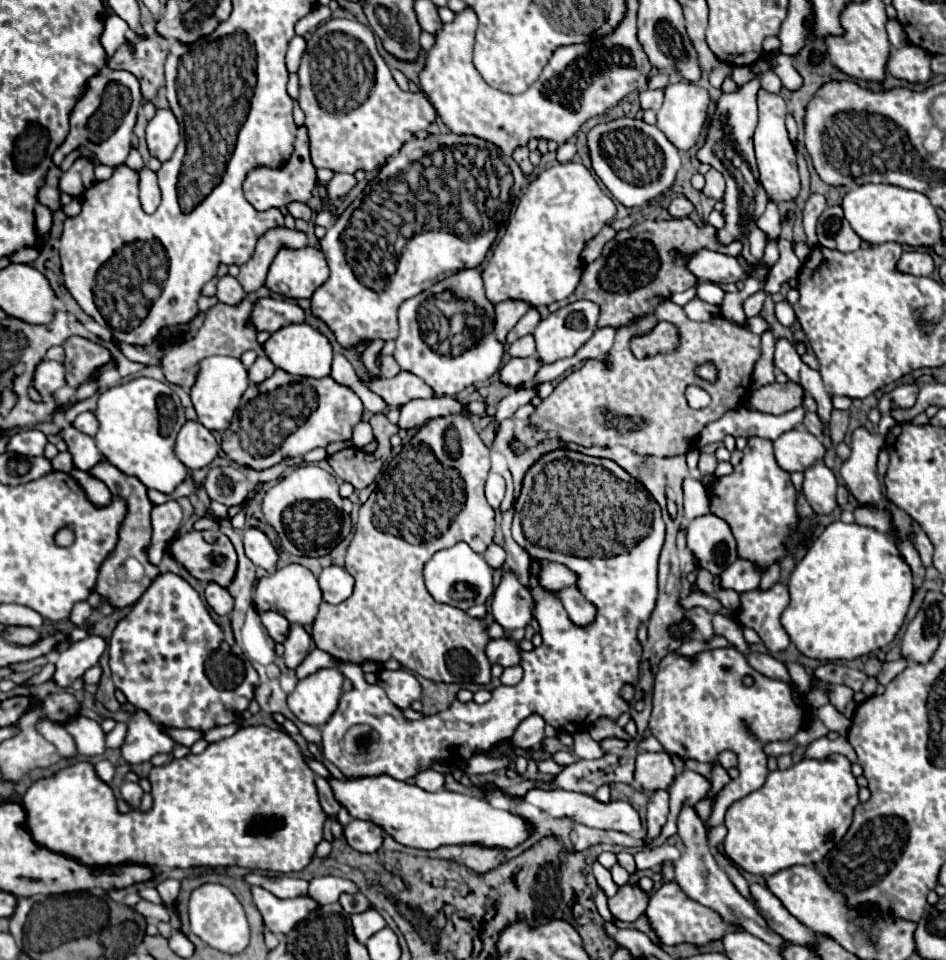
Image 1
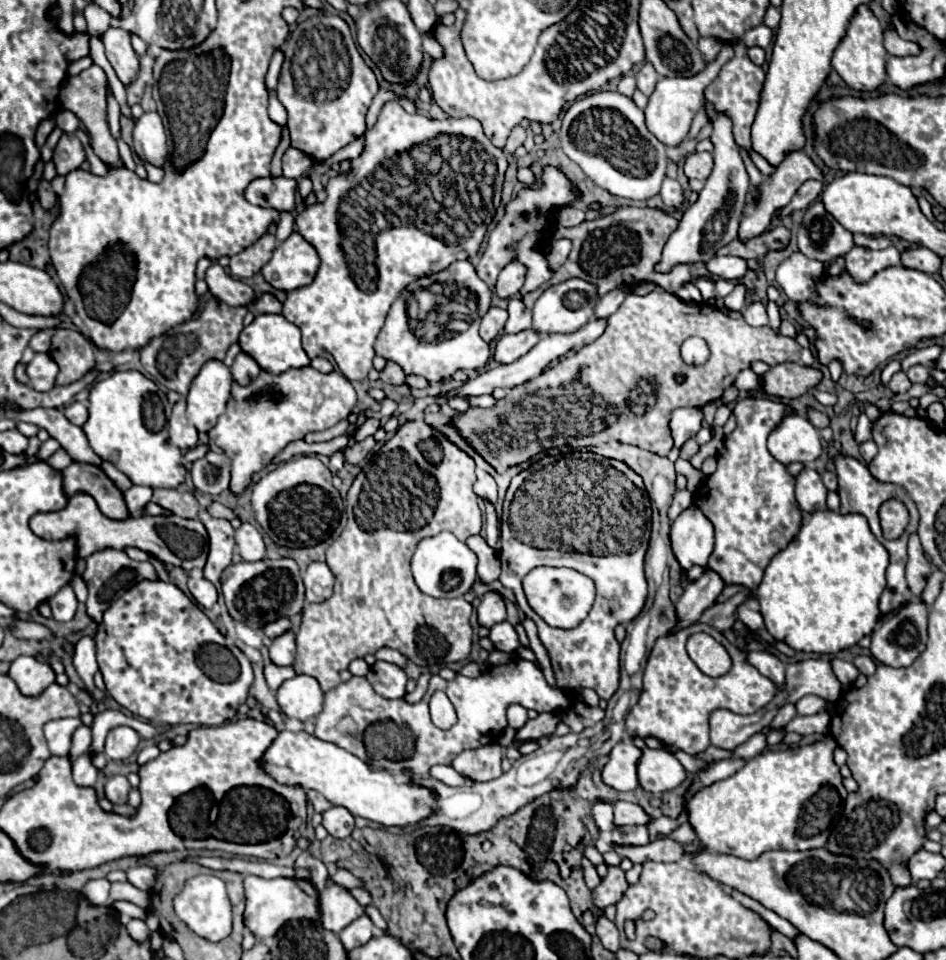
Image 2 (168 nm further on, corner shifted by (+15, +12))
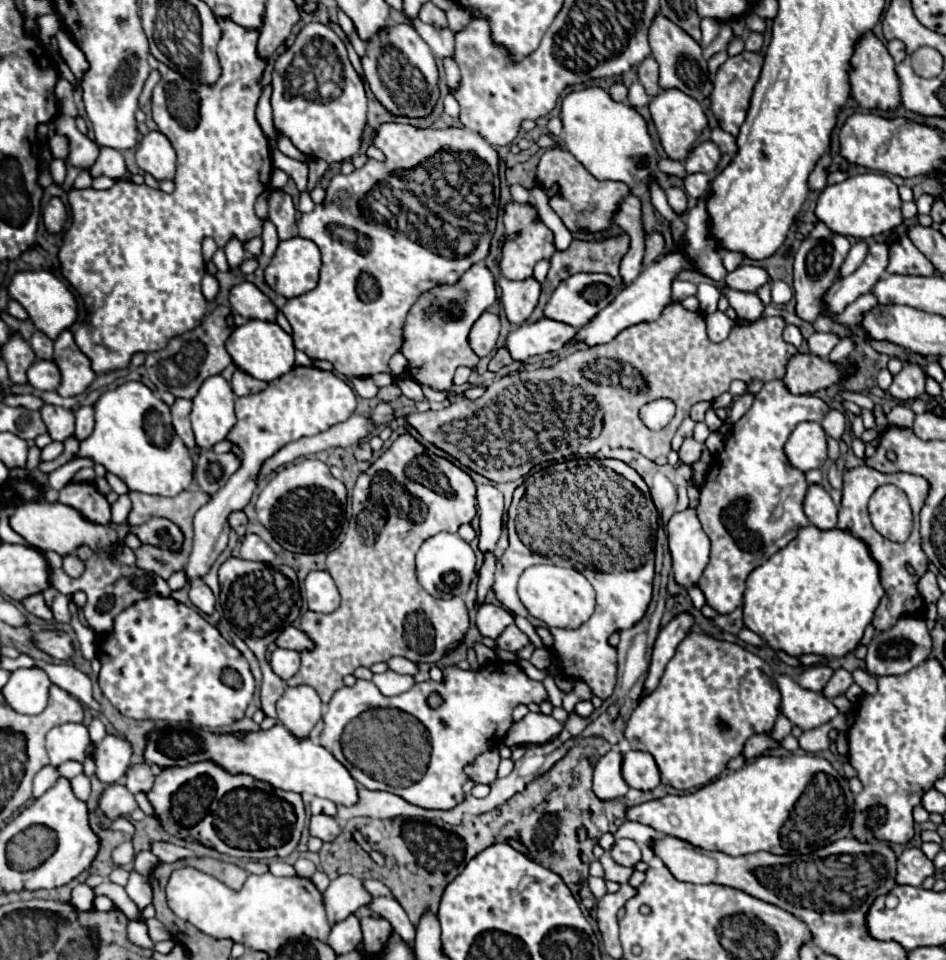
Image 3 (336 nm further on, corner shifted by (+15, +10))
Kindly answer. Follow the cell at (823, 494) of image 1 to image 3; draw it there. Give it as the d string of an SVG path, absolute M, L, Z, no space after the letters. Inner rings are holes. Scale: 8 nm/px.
M809 485L803 501L803 511L819 529L833 529L837 525L837 507L821 485Z

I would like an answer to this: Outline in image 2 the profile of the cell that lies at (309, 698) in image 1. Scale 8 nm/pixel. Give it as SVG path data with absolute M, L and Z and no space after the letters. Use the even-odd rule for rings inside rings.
M297 675L277 689L277 703L287 717L307 721L323 709L323 691L309 675Z

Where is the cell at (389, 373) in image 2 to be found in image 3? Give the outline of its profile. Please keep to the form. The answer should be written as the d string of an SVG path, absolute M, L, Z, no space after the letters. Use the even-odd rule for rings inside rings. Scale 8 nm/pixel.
M399 377L399 379L397 379L397 387L401 389L401 393L403 393L405 397L409 397L409 399L413 399L413 401L423 401L423 399L425 399L421 385L419 385L417 381L409 379L409 377Z

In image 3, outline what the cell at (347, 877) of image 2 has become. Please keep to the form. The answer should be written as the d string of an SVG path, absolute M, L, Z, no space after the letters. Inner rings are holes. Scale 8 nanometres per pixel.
M363 879L363 887L373 895L373 897L381 897L381 895L385 895L385 897L391 897L391 893L389 893L389 889L381 883L381 881L373 881L373 879Z

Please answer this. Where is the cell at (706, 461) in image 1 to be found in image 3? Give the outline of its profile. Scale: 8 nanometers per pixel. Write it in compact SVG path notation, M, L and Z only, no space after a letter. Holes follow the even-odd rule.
M689 437L689 439L683 441L683 445L681 445L681 449L679 449L679 459L681 459L683 463L691 465L691 463L695 463L695 461L699 459L701 449L703 449L703 445L697 443L697 441L693 441L693 437Z

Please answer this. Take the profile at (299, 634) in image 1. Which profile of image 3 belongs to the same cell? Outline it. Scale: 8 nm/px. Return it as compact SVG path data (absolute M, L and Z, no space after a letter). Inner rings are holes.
M277 647L273 653L271 653L271 667L273 671L283 679L287 681L289 677L293 677L299 669L299 653L293 651L293 649L281 649Z

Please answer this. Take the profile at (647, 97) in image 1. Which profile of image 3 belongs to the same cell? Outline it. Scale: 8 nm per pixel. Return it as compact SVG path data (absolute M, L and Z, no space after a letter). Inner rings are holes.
M649 57L649 59L645 59L641 65L639 65L639 81L641 81L641 85L645 87L645 91L647 91L647 95L649 97L655 97L659 91L661 91L661 87L659 87L659 65L657 65L657 61L653 59L653 57Z

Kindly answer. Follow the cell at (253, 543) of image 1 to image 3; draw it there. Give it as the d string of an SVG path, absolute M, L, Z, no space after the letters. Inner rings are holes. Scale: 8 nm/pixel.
M245 535L243 543L241 543L241 557L249 559L249 561L265 561L271 563L275 559L275 553L271 551L271 547L259 537L259 535Z

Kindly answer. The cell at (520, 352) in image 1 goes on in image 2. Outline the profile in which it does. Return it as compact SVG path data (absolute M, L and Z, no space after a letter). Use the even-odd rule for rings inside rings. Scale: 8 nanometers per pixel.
M519 297L509 299L507 311L509 311L509 319L505 323L505 333L519 333L531 327L531 313L525 309Z

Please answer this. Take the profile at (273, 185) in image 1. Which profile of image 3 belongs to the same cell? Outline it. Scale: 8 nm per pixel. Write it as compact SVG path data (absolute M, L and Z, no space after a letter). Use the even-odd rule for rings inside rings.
M275 189L269 197L269 219L277 227L279 239L291 239L297 235L297 231L291 231L295 227L295 205L289 193Z

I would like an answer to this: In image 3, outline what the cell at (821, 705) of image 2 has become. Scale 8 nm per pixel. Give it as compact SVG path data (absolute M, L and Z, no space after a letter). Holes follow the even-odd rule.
M779 675L777 685L783 697L781 713L803 731L815 729L839 715L839 709L823 693L809 693L787 675Z

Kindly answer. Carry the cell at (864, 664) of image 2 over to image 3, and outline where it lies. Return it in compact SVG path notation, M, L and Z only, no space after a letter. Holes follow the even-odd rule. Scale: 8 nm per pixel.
M855 669L853 671L853 679L855 683L865 691L865 693L875 693L877 691L877 677L867 673L865 669Z

